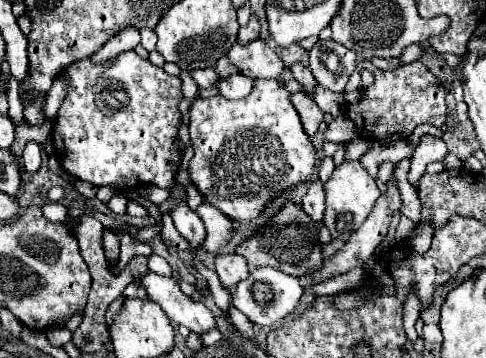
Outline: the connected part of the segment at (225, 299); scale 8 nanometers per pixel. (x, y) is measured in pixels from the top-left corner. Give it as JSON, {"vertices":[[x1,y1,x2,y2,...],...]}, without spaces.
{"vertices":[[193,259,193,267,207,279,207,283,209,283,209,291,211,291,211,295,213,295,213,301,215,301,215,305,223,311,223,315,225,317,229,317,229,307,231,307,231,293,221,285,221,281,219,281,219,277,215,275,215,271,209,271,199,259]]}

